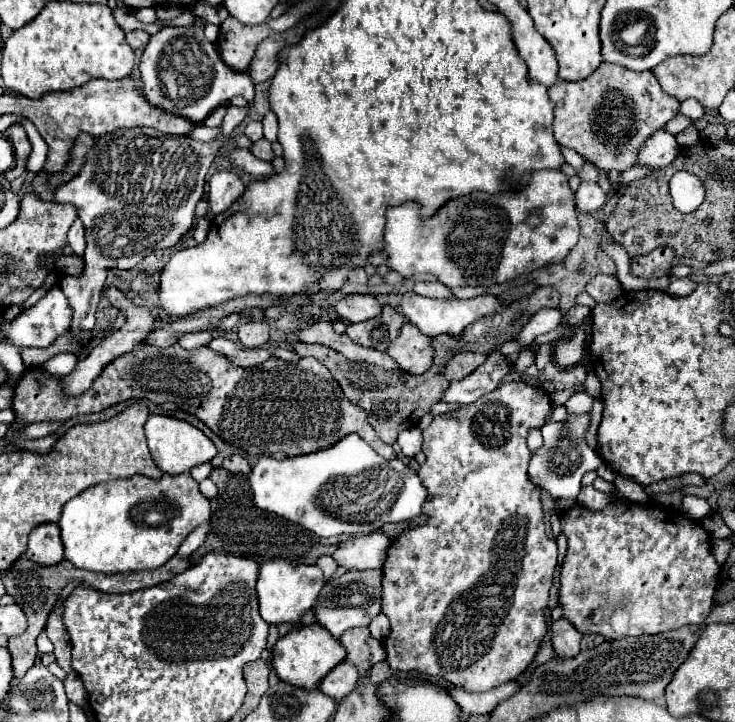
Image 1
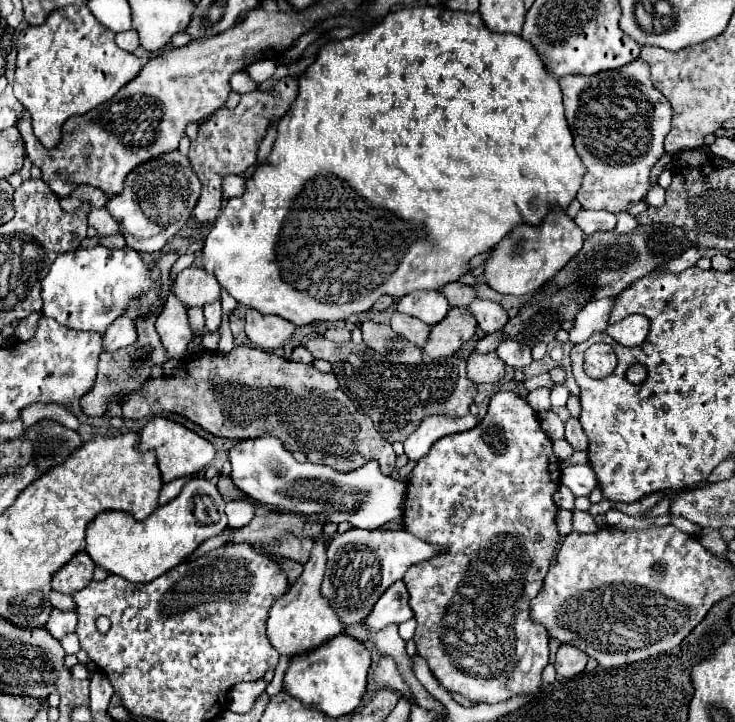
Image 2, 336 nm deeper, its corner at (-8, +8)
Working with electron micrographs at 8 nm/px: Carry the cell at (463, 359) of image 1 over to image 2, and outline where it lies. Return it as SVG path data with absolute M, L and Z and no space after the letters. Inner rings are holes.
M471 353L467 359L467 375L473 383L499 383L505 375L505 365L499 355L493 353Z

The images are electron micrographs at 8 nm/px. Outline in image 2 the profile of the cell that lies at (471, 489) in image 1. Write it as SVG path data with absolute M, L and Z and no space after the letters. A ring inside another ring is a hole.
M499 391L491 397L489 411L487 411L485 419L475 429L469 429L463 433L453 433L453 435L447 435L447 437L435 441L433 447L429 449L429 453L421 461L417 461L417 467L413 469L413 475L407 481L407 497L405 497L405 507L403 507L405 529L427 543L437 543L437 545L447 547L447 553L441 553L435 559L413 565L403 577L403 581L409 589L409 595L411 595L409 601L411 601L411 609L415 611L415 621L417 621L413 641L417 643L417 653L429 663L429 669L437 677L437 681L447 691L461 693L461 695L469 697L473 703L501 703L501 701L507 701L515 695L535 695L541 689L541 671L549 663L549 645L547 645L549 637L547 637L547 631L543 625L537 625L531 621L529 601L541 591L543 579L547 575L555 547L559 543L559 531L555 525L557 505L553 503L553 493L559 487L559 477L561 477L559 459L553 455L551 439L541 429L537 413L531 409L531 405L523 397L519 397L511 391Z

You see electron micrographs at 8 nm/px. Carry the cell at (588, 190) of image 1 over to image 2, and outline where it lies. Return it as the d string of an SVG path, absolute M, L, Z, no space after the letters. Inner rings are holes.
M581 209L579 215L575 217L575 223L579 225L579 229L585 235L591 235L597 231L611 231L615 227L617 219L613 213L607 213L607 211L585 211L585 209Z

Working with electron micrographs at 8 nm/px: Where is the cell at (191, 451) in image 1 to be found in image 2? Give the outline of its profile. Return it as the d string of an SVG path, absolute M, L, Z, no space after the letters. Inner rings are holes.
M153 417L141 429L141 435L139 437L141 437L139 451L149 451L149 449L155 451L157 465L159 465L163 483L169 483L173 479L185 477L185 475L195 475L203 467L207 467L213 461L213 457L215 457L215 447L207 439L199 437L197 433L189 431L187 427L183 427L183 425L175 423L175 421L169 421L165 417Z

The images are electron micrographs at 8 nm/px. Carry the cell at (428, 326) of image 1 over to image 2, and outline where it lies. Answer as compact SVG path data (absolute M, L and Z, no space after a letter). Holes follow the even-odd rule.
M413 291L397 303L397 311L417 317L427 325L435 325L445 319L449 303L439 291Z

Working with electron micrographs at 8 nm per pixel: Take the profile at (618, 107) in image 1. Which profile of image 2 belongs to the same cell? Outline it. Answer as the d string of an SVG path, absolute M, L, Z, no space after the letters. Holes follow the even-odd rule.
M635 59L627 67L615 71L603 71L589 77L561 77L563 85L563 105L569 129L575 139L575 149L581 161L587 167L577 201L583 209L603 209L609 213L629 211L637 201L643 201L649 191L649 171L661 159L663 139L671 129L671 105L669 101L653 87L649 79L649 67L641 59Z

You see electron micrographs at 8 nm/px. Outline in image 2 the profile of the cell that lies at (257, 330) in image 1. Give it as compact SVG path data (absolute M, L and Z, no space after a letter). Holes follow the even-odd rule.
M249 309L245 315L245 333L247 339L263 351L281 349L287 339L293 337L295 325L279 319L277 315L263 315L259 311Z

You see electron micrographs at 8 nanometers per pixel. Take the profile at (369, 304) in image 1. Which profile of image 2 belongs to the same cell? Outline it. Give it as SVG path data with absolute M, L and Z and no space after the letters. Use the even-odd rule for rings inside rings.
M393 313L391 329L399 337L417 345L419 349L423 349L423 345L427 343L427 337L429 337L429 327L423 321L415 319L415 317L409 317L409 315L403 315L403 313Z

